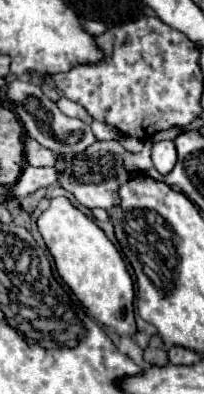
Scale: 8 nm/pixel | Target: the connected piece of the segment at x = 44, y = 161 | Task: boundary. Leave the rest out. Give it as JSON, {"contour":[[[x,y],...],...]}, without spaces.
{"contour":[[[25,136],[25,160],[31,166],[55,166],[57,162],[57,154],[51,152],[49,148],[43,148],[39,142],[35,142],[33,138]]]}

